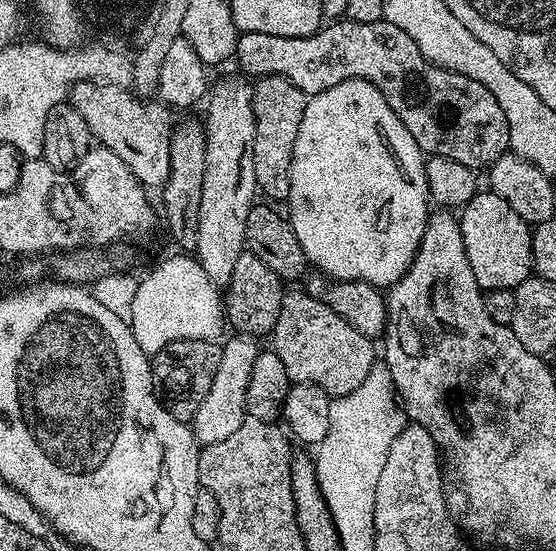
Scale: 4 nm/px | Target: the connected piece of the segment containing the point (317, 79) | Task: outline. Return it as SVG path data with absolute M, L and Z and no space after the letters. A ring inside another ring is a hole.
M336 19L331 23L325 24L317 33L312 33L308 37L283 37L282 35L262 35L261 33L240 33L236 38L234 61L240 64L239 72L247 75L249 78L285 77L286 79L290 79L290 83L294 83L294 87L298 87L302 92L309 95L326 91L329 87L334 87L346 79L362 79L366 83L378 87L378 91L382 91L382 99L386 99L386 103L390 103L390 113L398 115L398 119L402 119L406 131L410 131L410 135L414 135L414 143L418 143L420 150L428 157L445 156L446 159L462 163L463 166L475 171L484 171L487 170L489 165L496 162L502 154L509 152L510 127L506 123L506 114L503 113L502 107L498 107L498 99L494 99L494 95L490 95L490 91L486 91L486 87L482 87L482 83L478 83L461 73L455 73L453 69L440 69L433 61L428 61L426 55L422 55L422 51L418 51L418 43L414 43L414 39L410 39L410 35L406 35L406 31L402 31L402 27L394 27L394 23L390 23L389 21L358 23L357 21L347 19Z

